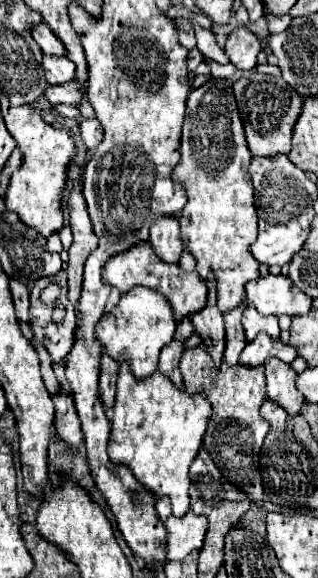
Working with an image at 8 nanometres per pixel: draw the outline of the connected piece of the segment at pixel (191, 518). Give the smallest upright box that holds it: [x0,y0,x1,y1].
[156,497,208,559]

